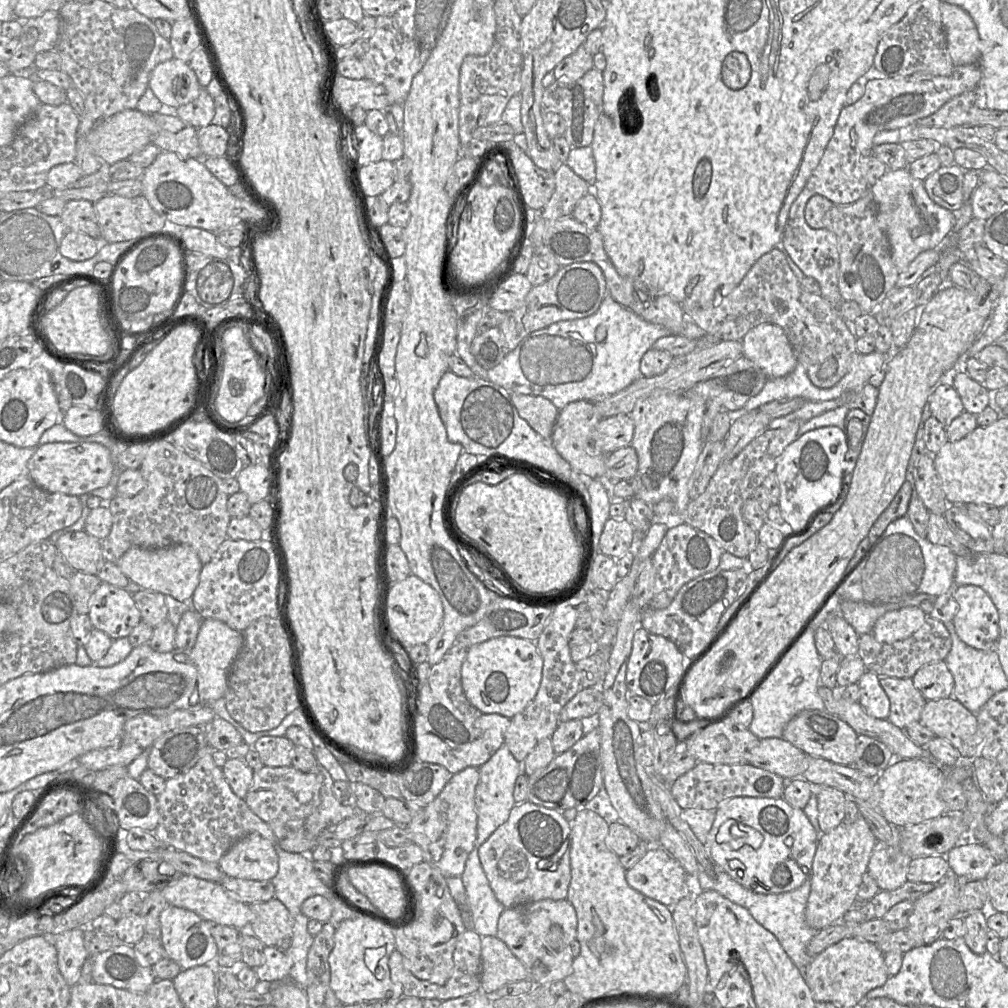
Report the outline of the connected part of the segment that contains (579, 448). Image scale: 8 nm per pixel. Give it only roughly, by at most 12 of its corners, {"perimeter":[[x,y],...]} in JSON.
{"perimeter":[[594,402],[558,412],[550,443],[572,468],[605,479],[606,456],[593,448],[602,419]]}

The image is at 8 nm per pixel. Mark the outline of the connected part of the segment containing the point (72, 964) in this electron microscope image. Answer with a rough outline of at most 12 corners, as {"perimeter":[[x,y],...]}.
{"perimeter":[[84,928],[50,937],[58,969],[70,987],[89,957]]}

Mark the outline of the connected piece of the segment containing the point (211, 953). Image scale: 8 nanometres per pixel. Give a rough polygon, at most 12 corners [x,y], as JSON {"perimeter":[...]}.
{"perimeter":[[168,905],[160,913],[165,956],[182,970],[217,957],[213,923]]}

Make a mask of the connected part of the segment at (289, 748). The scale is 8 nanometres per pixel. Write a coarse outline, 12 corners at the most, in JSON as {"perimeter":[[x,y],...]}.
{"perimeter":[[263,736],[253,745],[264,766],[292,766],[295,744]]}

